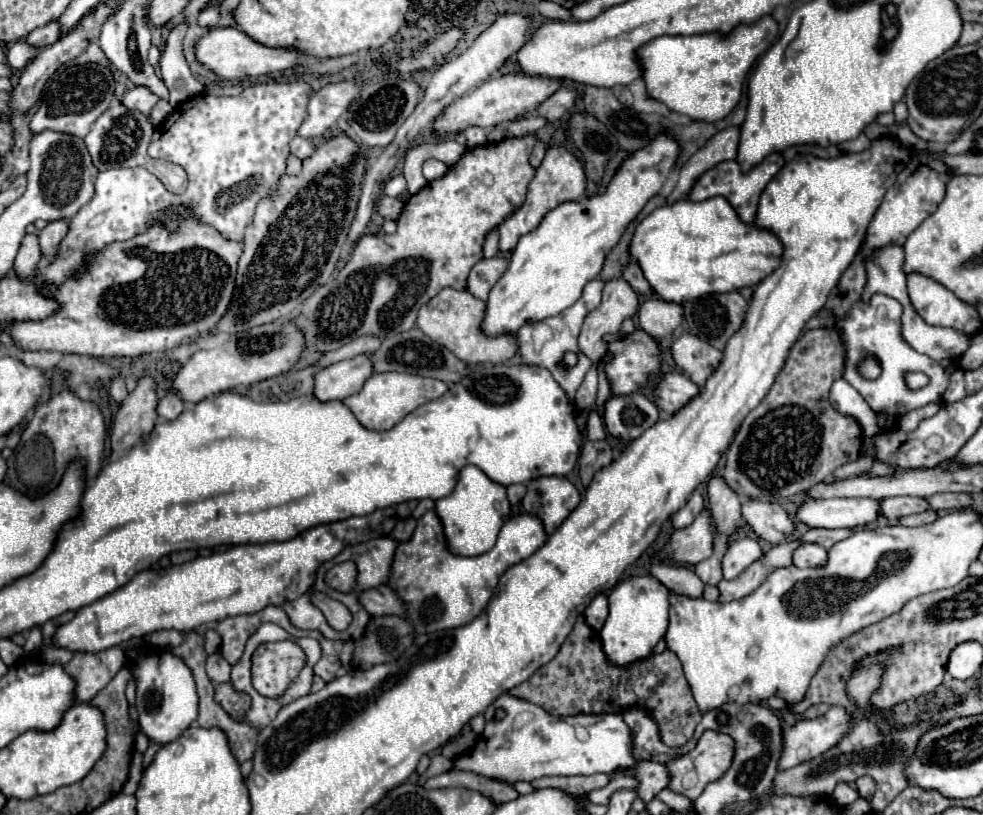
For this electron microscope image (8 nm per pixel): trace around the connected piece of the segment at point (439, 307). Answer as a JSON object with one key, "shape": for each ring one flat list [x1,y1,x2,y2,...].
{"shape":[[442,289,434,299,430,299,418,313,416,325,432,337,438,345,450,349,456,357,460,357,466,363,492,363,492,365,504,365,508,359,512,359,518,351,516,337,512,333,504,333,498,337,488,337,482,331,482,319,486,313,486,303,478,301,468,291,456,291,456,289]]}

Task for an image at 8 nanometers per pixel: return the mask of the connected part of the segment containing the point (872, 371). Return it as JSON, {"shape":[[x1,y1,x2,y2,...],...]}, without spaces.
{"shape":[[864,357,860,363,858,363,858,373,866,379,876,379,880,375,880,365,874,357]]}

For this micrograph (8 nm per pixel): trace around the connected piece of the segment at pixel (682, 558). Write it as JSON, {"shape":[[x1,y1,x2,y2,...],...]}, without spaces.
{"shape":[[704,509,692,525,676,529,670,537,670,543,662,549,662,557,672,561,696,565,710,557,714,551,714,519,710,511]]}

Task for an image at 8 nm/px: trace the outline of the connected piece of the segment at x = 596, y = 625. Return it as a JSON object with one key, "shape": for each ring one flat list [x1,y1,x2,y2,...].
{"shape":[[602,593,596,595,594,601,586,607,584,617,586,617,586,623,594,631,600,631,602,625,604,625,604,621,606,621,606,617,608,617,608,599,606,599,606,595,602,595]]}

